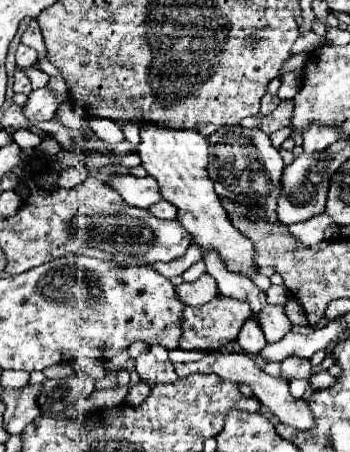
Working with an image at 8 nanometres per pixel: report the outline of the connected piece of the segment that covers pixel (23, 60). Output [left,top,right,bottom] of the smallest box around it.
[16,44,38,68]

